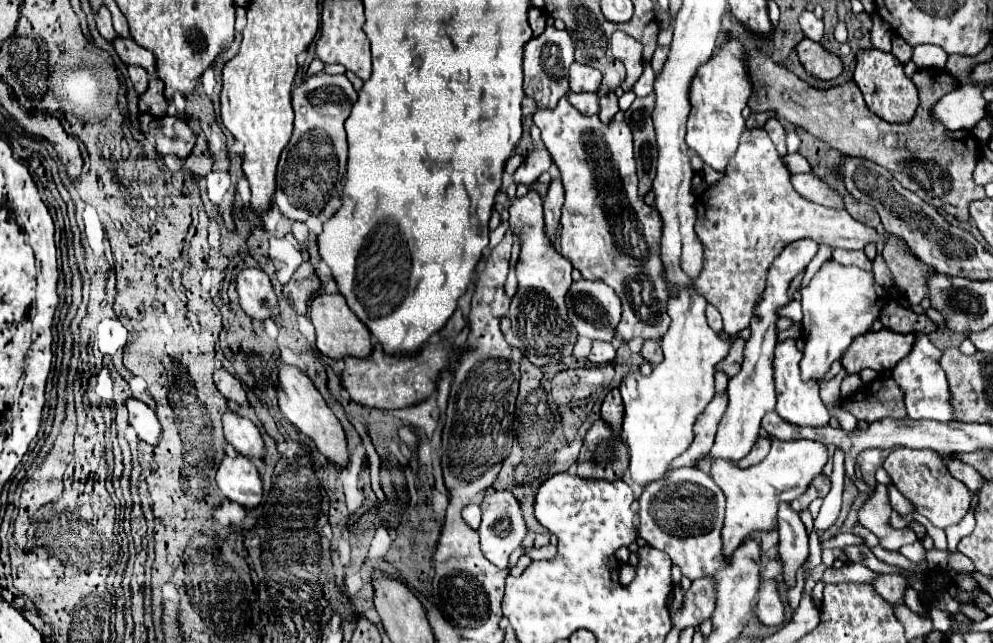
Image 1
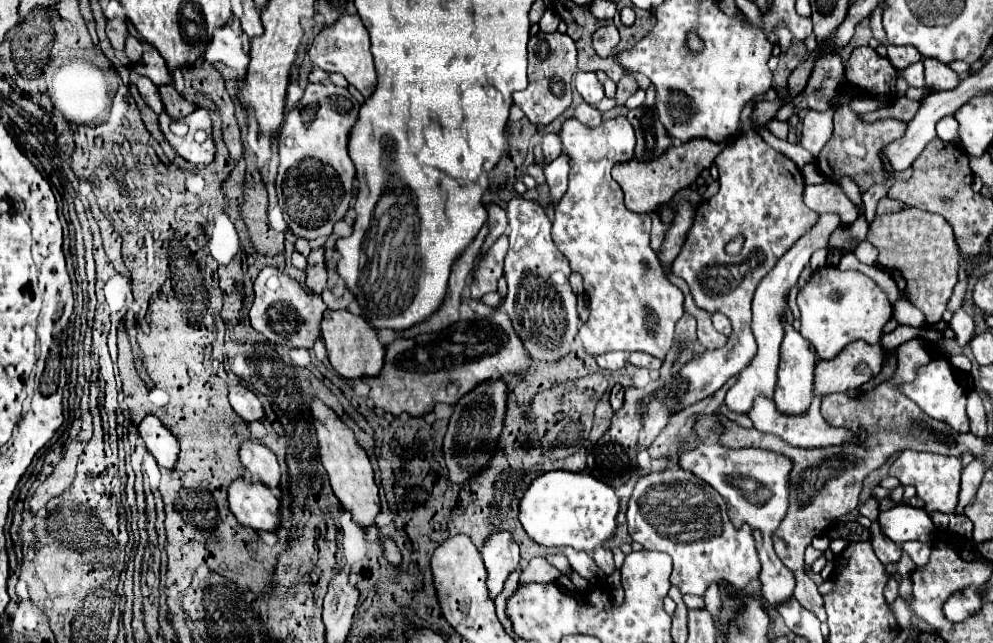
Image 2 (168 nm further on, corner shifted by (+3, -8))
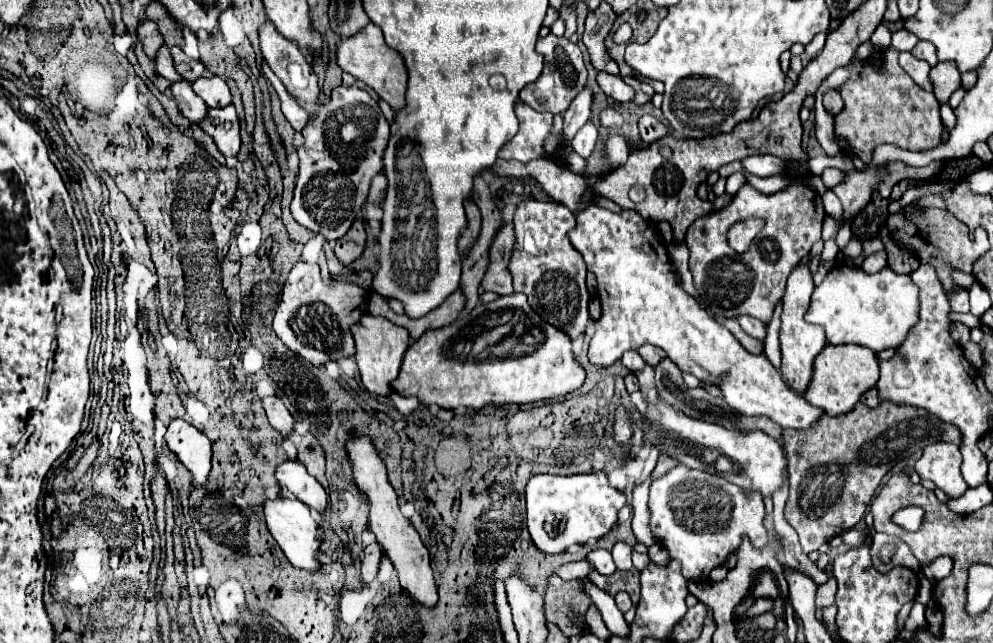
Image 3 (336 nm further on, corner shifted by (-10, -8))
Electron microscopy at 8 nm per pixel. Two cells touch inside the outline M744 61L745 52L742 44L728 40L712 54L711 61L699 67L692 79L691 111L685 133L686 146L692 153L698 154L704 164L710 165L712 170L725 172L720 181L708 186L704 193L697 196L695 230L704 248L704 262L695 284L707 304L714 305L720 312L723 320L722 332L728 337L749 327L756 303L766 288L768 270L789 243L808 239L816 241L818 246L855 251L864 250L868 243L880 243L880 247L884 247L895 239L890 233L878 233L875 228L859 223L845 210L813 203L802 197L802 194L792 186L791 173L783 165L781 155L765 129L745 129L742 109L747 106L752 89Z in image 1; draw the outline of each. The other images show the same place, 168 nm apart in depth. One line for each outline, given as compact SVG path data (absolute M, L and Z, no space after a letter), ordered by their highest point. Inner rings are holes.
M728 40L712 54L711 61L699 67L690 89L691 111L687 120L685 143L692 153L712 170L725 172L728 163L738 149L741 133L745 131L742 109L747 106L751 94L751 80L744 65L742 44Z
M763 128L745 129L741 133L738 149L723 176L715 185L708 186L704 193L697 196L695 230L704 248L704 262L695 284L707 304L714 305L720 312L722 332L728 337L749 327L756 303L766 288L768 270L789 243L808 239L816 241L818 246L855 251L864 250L868 243L880 243L880 247L884 247L895 239L890 233L878 233L875 228L859 223L845 210L826 207L802 197L792 186L791 173L783 165L781 155Z

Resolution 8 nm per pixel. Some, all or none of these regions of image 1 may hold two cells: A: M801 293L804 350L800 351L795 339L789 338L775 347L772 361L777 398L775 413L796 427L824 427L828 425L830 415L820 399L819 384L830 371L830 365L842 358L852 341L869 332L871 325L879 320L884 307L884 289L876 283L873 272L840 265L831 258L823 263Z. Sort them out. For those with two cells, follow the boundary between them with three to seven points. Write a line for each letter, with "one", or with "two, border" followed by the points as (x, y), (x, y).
A: two, border (802, 351), (798, 361), (799, 375), (805, 381), (811, 379), (818, 384)

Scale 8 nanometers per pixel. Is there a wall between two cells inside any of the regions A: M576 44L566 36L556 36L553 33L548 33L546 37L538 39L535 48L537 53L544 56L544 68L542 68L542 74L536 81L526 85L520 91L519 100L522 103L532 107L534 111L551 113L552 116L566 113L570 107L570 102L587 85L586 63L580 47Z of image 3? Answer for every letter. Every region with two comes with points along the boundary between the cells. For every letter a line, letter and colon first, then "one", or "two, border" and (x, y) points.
A: one

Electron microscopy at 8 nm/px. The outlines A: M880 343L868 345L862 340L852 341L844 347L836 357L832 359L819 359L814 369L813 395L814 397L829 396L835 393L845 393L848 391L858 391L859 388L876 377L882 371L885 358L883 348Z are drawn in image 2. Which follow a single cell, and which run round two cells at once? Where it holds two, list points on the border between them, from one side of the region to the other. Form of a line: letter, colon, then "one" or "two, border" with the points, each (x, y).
A: one

